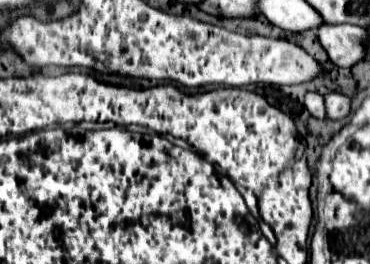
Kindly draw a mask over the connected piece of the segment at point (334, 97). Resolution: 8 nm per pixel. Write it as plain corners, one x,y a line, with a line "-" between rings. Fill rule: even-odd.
332,92
324,96
324,106
326,106
326,118
342,120
350,112
350,98
344,94

